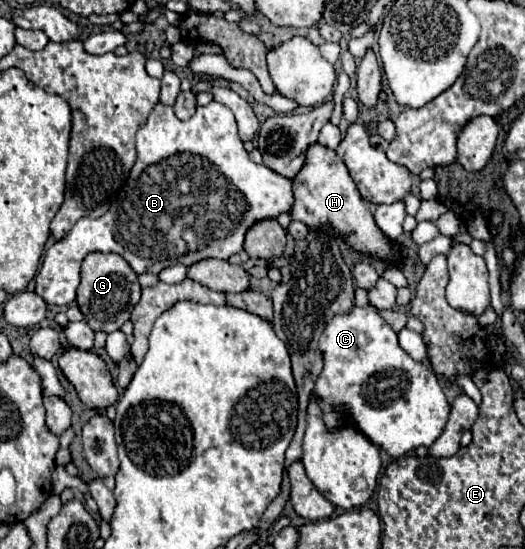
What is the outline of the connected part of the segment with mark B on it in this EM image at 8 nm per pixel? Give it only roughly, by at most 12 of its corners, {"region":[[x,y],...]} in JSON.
{"region":[[211,101],[157,103],[127,191],[47,249],[35,293],[71,305],[81,261],[137,275],[243,251],[293,179],[249,159]]}

